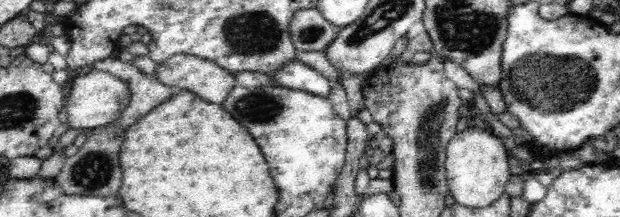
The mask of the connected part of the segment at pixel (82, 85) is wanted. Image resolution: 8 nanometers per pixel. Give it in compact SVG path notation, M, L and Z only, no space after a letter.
M93 68L91 72L77 76L68 95L66 111L68 112L68 124L73 128L94 128L110 124L117 118L120 111L130 101L131 91L121 78L111 72Z

